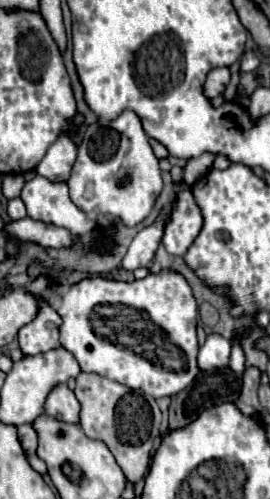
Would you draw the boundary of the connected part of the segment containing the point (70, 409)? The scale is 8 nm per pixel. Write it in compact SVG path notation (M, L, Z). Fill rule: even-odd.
M58 385L50 391L46 399L46 415L56 417L58 421L80 423L80 403L66 385Z

